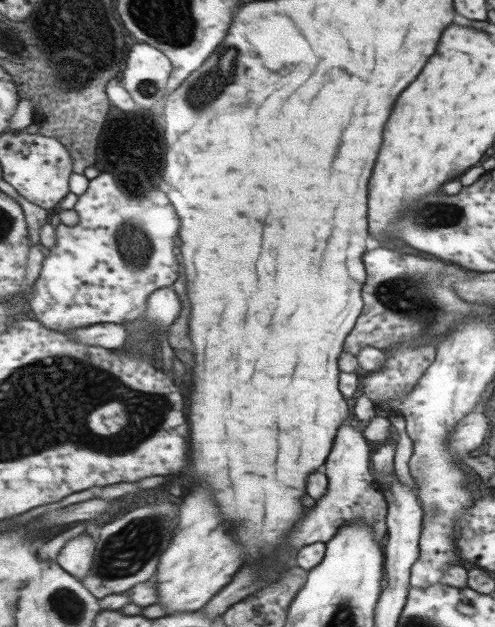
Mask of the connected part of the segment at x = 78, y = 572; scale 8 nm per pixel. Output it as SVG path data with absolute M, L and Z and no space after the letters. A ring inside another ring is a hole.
M77 536L65 543L67 548L60 551L60 565L75 578L82 581L94 568L97 542L91 536Z

